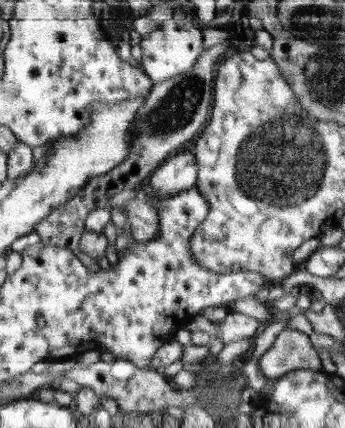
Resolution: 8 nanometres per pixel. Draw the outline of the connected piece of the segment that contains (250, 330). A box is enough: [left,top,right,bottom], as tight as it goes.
[217,312,265,344]

